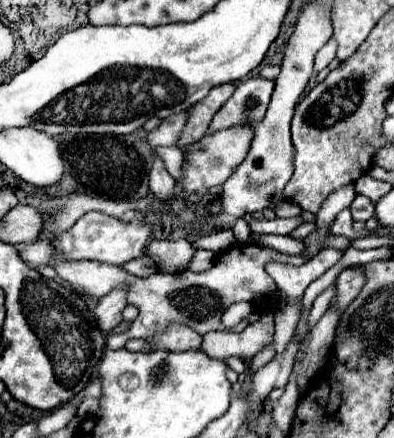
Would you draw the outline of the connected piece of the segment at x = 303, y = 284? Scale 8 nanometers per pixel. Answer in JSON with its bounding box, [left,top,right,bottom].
[267,248,343,304]

